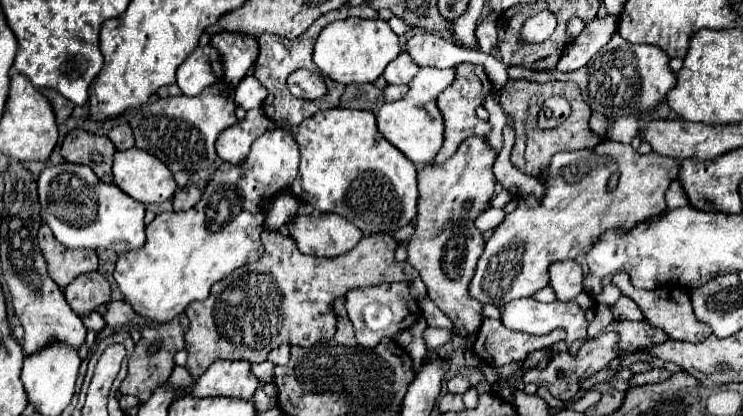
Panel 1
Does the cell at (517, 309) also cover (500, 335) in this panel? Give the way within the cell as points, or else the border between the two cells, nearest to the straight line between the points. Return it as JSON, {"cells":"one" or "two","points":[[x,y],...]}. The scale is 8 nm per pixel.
{"cells":"two","points":[[501,319],[504,326],[507,326],[510,330],[538,336],[549,334],[558,328],[563,328],[567,334],[565,341]]}

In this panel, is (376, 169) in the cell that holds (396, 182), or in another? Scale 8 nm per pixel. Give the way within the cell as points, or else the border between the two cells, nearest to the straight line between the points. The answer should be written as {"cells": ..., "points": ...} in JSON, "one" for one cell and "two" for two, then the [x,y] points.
{"cells":"one","points":[[395,181]]}

